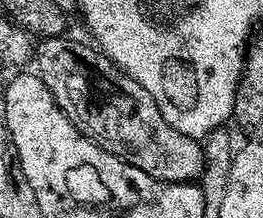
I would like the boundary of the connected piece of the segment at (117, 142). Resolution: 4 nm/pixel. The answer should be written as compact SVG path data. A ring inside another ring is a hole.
M66 38L43 39L37 44L36 73L44 81L44 85L48 85L56 105L60 105L60 109L70 118L72 125L76 125L96 146L120 156L128 165L148 173L148 177L179 185L197 180L206 168L203 144L172 129L172 125L164 121L156 101L152 101L152 93L148 93L144 85L132 81L132 77L123 73L101 50L93 46L85 47L74 39Z

